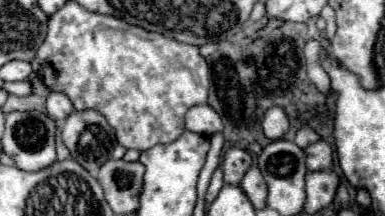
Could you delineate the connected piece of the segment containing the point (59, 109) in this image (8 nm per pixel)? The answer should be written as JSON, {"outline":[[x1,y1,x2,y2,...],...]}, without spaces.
{"outline":[[51,92,47,96,47,114,53,118,53,120,65,120,65,116,69,116,69,112,73,112,73,104,71,100,61,94,61,92]]}

